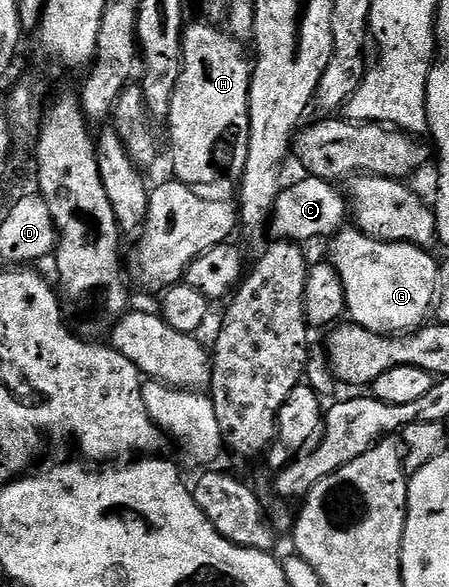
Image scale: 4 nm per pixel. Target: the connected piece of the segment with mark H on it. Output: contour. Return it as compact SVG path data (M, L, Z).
M194 22L191 26L189 23L182 32L182 71L170 97L168 121L170 121L170 154L174 157L173 177L191 188L210 186L217 180L218 166L214 163L214 153L217 152L222 138L228 137L229 134L238 134L230 142L231 168L236 172L242 172L248 160L252 62L251 59L246 59L245 48L238 43L241 41L233 33L223 30L217 30L206 22Z

